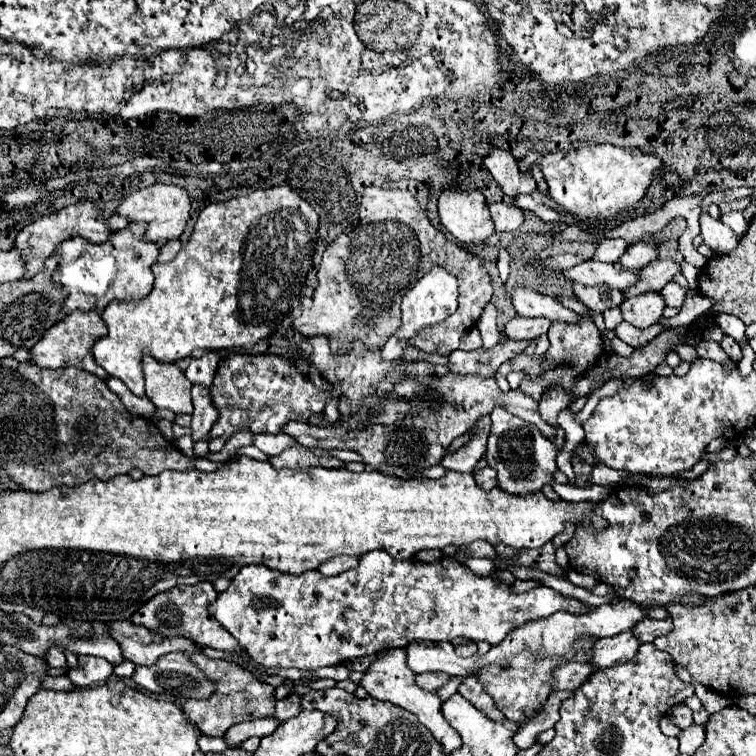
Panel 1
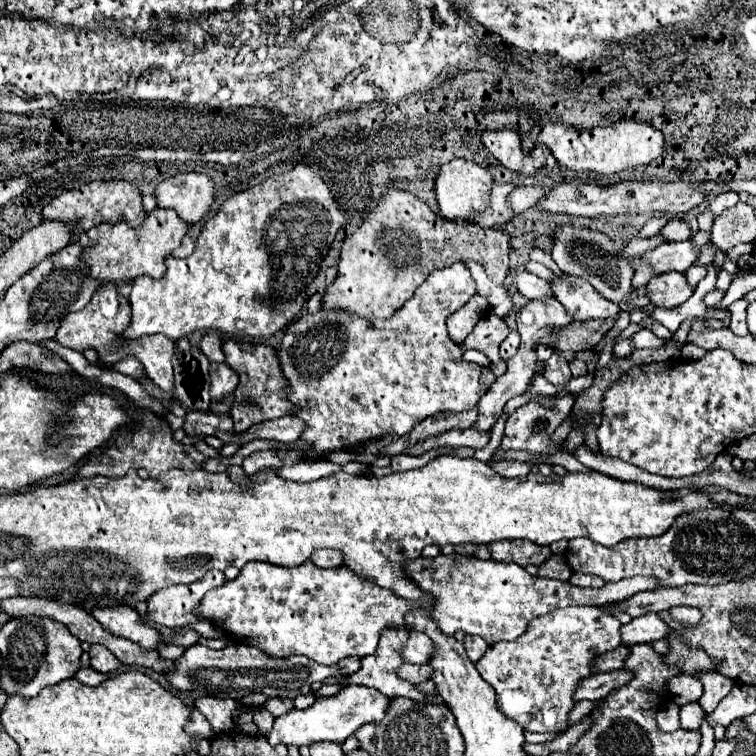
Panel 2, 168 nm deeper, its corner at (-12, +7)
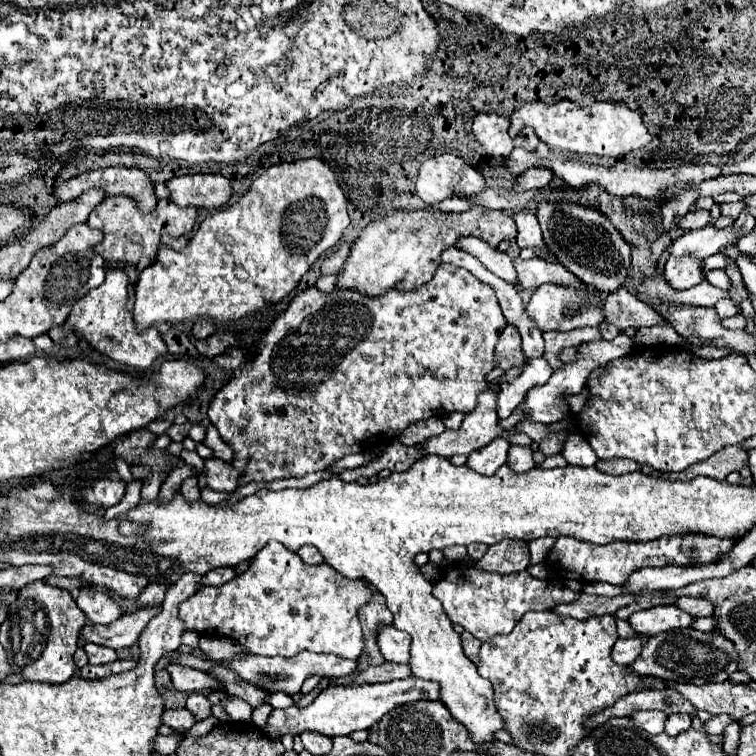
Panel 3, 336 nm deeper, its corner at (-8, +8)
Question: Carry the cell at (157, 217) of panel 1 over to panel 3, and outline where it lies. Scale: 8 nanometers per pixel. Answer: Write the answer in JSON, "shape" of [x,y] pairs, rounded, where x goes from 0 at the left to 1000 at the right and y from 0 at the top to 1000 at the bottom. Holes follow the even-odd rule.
{"shape":[[[241,231],[220,239],[225,263],[235,274],[288,276],[307,258],[304,239],[294,231]]]}

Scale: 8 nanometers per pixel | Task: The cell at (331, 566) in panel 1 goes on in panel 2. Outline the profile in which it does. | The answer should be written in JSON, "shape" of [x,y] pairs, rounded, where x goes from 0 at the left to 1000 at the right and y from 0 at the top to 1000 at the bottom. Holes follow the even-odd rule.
{"shape":[[[415,728],[410,741],[421,751],[447,751],[452,746],[452,733],[447,728]]]}

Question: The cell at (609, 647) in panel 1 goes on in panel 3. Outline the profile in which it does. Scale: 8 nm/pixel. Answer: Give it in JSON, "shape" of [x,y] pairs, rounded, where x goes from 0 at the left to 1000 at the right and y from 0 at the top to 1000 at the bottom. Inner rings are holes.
{"shape":[[[870,800],[862,806],[841,808],[831,819],[836,832],[854,843],[878,837],[878,835],[889,835],[889,832],[913,829],[915,821],[918,821],[915,813],[902,811],[902,806],[897,806],[894,800]]]}

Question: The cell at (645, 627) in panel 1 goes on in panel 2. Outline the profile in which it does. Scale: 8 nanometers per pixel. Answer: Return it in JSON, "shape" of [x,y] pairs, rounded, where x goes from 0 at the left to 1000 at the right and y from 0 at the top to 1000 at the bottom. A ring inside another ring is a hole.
{"shape":[[[894,802],[894,804],[889,804],[889,807],[884,807],[886,810],[886,815],[892,817],[892,820],[897,820],[897,823],[902,823],[902,825],[921,825],[921,823],[926,823],[926,807],[923,804],[918,804],[918,802]]]}

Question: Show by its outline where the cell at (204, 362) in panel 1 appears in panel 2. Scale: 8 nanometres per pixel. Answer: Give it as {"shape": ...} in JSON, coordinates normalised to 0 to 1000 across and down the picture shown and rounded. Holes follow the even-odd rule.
{"shape":[[[270,442],[265,450],[265,463],[275,471],[278,479],[296,479],[294,444],[291,442]]]}

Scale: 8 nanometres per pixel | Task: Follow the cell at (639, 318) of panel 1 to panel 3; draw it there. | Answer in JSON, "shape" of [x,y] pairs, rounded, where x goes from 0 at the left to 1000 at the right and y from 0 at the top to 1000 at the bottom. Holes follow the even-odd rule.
{"shape":[[[886,340],[878,353],[878,369],[889,382],[913,382],[929,374],[929,348],[918,340]]]}

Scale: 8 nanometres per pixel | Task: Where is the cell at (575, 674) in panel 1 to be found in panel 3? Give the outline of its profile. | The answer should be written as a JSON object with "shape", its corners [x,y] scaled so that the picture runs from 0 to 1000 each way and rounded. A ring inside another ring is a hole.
{"shape":[[[817,845],[810,856],[810,874],[817,880],[833,880],[844,866],[854,845]]]}

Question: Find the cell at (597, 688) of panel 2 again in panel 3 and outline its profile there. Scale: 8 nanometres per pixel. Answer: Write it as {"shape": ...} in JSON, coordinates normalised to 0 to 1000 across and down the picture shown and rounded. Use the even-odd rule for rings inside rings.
{"shape":[[[892,832],[860,843],[847,869],[833,880],[833,885],[847,896],[865,893],[894,903],[905,903],[905,901],[915,906],[931,906],[937,901],[955,903],[963,898],[966,890],[974,888],[974,861],[971,853],[963,845],[958,845],[950,835],[926,837],[918,832]]]}

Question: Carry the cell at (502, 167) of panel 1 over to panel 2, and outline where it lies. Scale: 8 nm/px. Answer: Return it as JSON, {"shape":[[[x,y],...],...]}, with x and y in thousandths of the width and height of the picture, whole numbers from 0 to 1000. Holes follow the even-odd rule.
{"shape":[[[659,169],[659,172],[640,172],[638,190],[648,198],[648,204],[672,225],[709,233],[709,225],[720,220],[720,209],[704,209],[690,201],[688,177],[677,169]]]}

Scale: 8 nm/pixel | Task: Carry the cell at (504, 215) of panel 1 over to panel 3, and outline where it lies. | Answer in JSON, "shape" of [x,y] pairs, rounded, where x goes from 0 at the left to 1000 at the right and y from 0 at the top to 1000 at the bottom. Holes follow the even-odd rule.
{"shape":[[[704,221],[698,224],[693,231],[688,231],[677,247],[680,255],[693,255],[701,250],[717,250],[720,245],[725,245],[730,239],[730,226],[720,224],[720,221]]]}

